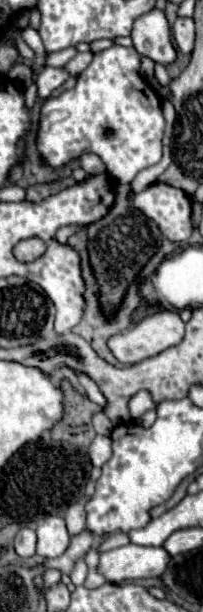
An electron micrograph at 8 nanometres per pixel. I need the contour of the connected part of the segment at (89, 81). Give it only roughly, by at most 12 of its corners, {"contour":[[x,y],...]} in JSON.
{"contour":[[133,48],[93,56],[41,106],[61,170],[97,154],[129,184],[163,156],[161,96]]}

